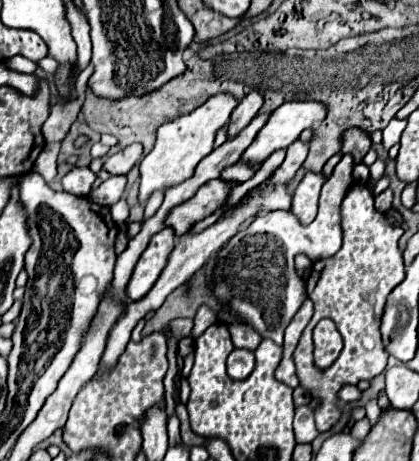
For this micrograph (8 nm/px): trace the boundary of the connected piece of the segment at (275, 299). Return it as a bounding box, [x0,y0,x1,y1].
[207,155,353,346]

